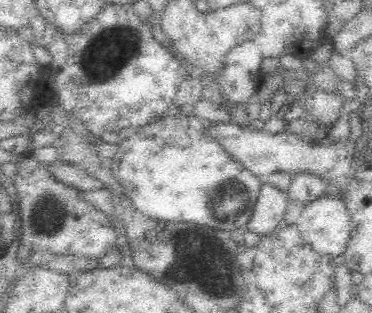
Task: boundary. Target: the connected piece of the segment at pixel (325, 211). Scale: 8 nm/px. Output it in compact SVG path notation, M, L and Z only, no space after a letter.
M330 192L311 203L294 208L292 220L295 222L303 242L310 245L317 254L327 254L336 261L344 252L352 234L352 221L343 200Z

